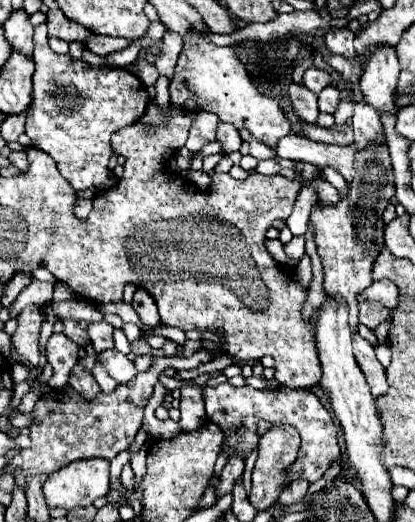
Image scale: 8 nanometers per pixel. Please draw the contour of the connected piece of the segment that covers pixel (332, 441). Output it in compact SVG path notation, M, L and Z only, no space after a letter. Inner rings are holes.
M223 383L217 387L203 387L203 401L205 401L205 411L207 411L209 421L219 425L227 435L225 445L223 445L223 451L227 451L227 455L237 451L245 459L251 453L251 449L259 441L255 429L261 419L272 426L292 426L297 429L301 435L301 447L299 447L297 461L287 471L289 481L305 479L313 483L321 479L327 467L337 459L337 455L341 455L341 449L337 443L337 429L333 425L331 413L307 389L279 387L273 391L271 389L257 391L253 387L231 387L229 383Z

